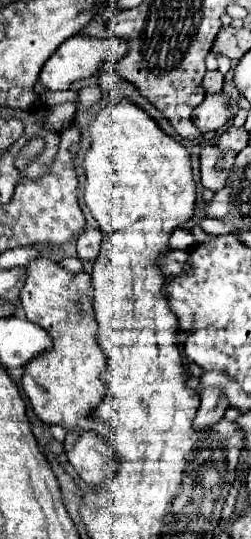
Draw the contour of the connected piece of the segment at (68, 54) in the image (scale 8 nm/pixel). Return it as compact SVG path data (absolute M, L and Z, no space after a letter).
M75 35L71 39L67 39L63 45L59 45L59 49L49 57L49 61L43 65L39 81L51 89L51 91L59 91L59 89L69 89L69 85L73 81L85 79L95 75L103 63L107 61L121 61L127 55L127 45L123 39L113 37L113 39L95 39L91 35Z

